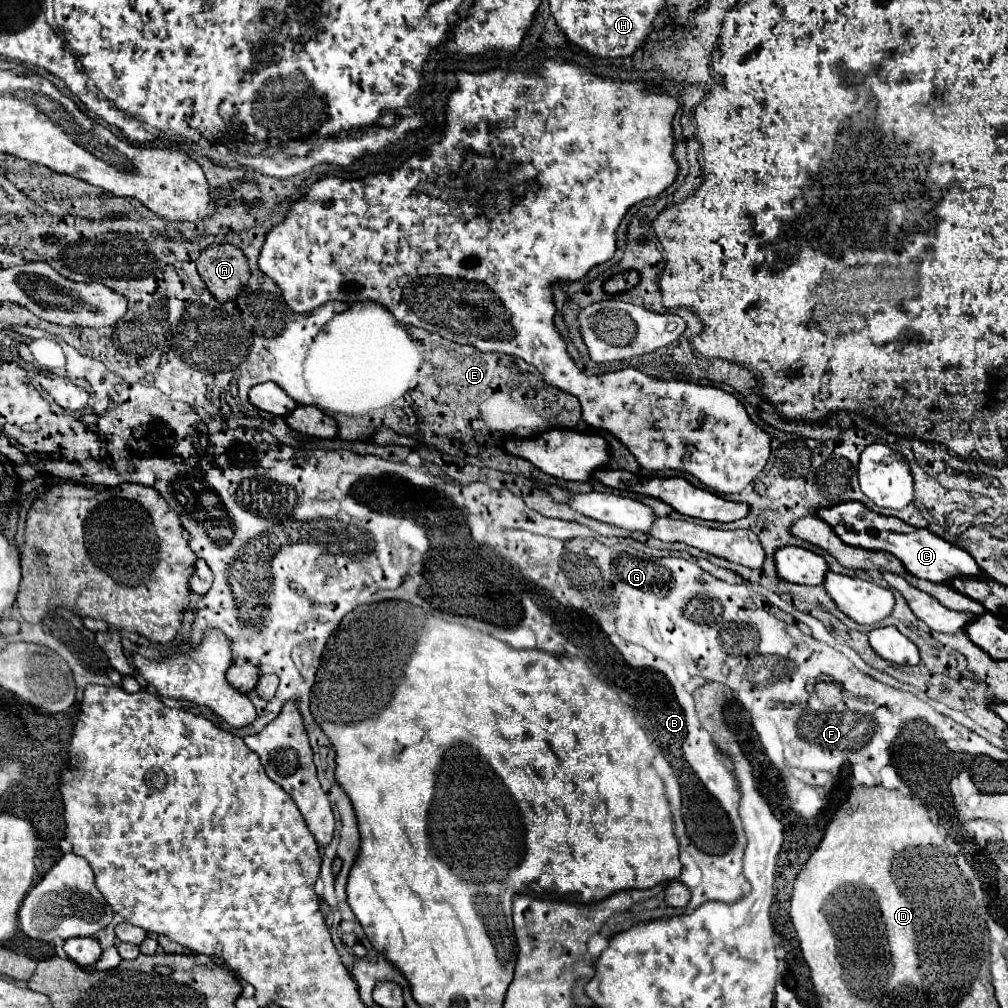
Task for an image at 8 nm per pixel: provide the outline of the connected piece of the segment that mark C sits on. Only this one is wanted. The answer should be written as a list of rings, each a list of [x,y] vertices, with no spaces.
[[[847,501],[829,509],[817,509],[817,517],[825,521],[837,533],[837,537],[841,537],[843,543],[869,551],[887,551],[895,555],[905,565],[905,569],[919,579],[927,579],[933,583],[947,583],[955,577],[985,575],[979,569],[979,565],[973,561],[973,557],[967,551],[959,549],[957,545],[943,541],[941,537],[929,533],[927,529],[911,527],[897,517],[877,515],[875,511],[867,509],[863,503]]]

